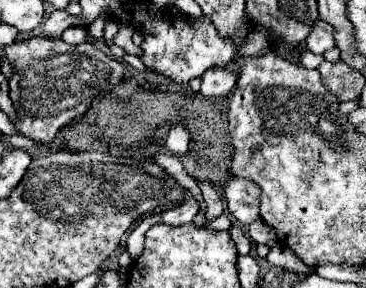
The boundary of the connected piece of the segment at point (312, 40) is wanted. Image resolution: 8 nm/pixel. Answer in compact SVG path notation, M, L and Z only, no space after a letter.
M317 21L315 29L307 37L307 49L321 55L321 53L325 53L325 51L329 51L333 47L335 47L335 37L333 37L331 25L325 23L325 21Z

